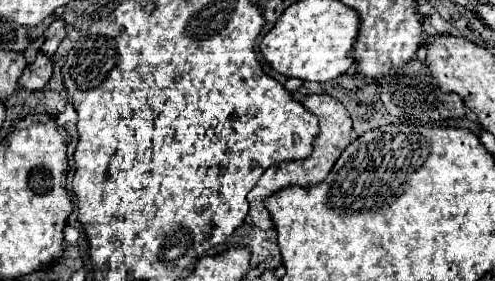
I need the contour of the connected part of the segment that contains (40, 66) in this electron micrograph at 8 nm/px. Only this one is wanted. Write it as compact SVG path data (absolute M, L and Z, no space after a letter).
M39 52L35 62L29 64L25 68L23 76L19 78L19 86L25 88L25 90L31 90L31 92L33 90L41 90L49 82L51 74L53 74L53 62L51 62L51 58L45 56L43 52Z

